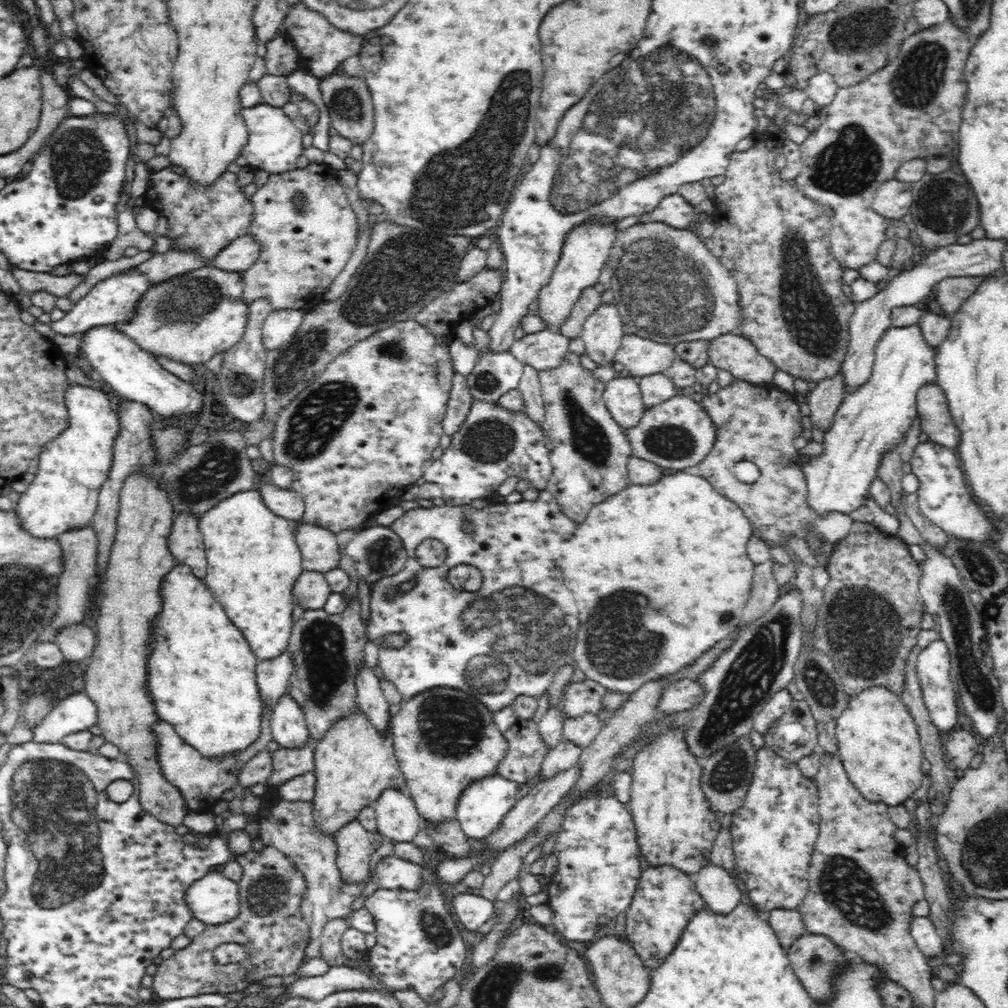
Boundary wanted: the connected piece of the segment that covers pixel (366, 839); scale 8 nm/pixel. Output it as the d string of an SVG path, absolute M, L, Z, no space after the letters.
M357 819L346 824L335 835L337 859L341 879L348 884L366 884L370 880L370 856L382 844L380 832L370 832Z

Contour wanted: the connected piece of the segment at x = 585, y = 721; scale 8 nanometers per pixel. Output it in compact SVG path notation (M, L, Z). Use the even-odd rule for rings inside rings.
M561 711L560 737L583 749L598 736L601 724L602 716L594 713L585 712L577 717L568 717Z

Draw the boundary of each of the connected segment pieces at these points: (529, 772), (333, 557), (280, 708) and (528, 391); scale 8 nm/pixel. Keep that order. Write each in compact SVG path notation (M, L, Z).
M519 719L512 723L512 726L509 726L503 735L508 741L508 750L501 762L498 763L496 774L506 777L506 780L520 784L538 781L544 757L550 750L550 746L544 742L543 736L537 730L534 721L532 719Z
M299 522L297 531L294 533L301 551L301 566L304 571L325 574L338 568L341 557L336 539L337 533L304 522Z
M287 692L272 708L270 728L274 742L283 748L302 748L310 736L301 706Z
M525 366L518 389L522 393L525 412L538 427L543 427L545 410L543 398L540 392L539 371L531 366Z

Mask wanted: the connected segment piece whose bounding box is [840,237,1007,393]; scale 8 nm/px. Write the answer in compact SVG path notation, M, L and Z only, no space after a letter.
M991 238L974 239L968 244L951 244L932 252L924 252L915 261L912 269L902 271L891 278L883 290L872 298L855 303L855 311L849 324L849 346L840 372L844 375L844 392L851 393L858 385L870 378L875 359L876 343L880 337L893 327L891 310L894 307L912 306L921 303L932 292L932 288L946 277L981 276L984 278L994 270L1000 270L1003 263L1003 252L1006 250L1003 240Z

